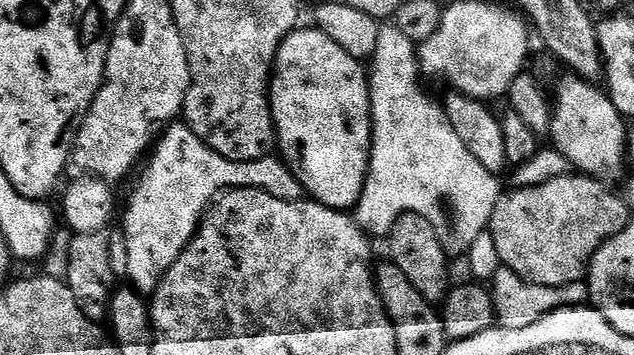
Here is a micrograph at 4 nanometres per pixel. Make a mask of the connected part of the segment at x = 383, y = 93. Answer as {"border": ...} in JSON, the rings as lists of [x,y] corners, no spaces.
{"border":[[[382,26],[378,30],[378,41],[376,42],[376,50],[374,51],[372,59],[368,64],[368,79],[370,82],[370,119],[372,121],[372,139],[370,142],[370,170],[366,174],[366,185],[362,191],[362,197],[356,205],[356,219],[358,225],[362,228],[362,231],[366,233],[367,237],[375,238],[374,236],[382,236],[382,238],[389,237],[392,226],[397,222],[401,216],[411,212],[412,214],[420,214],[424,218],[428,218],[428,222],[432,222],[434,227],[442,230],[445,229],[446,224],[446,204],[450,207],[450,212],[454,215],[454,225],[451,226],[450,240],[448,236],[448,244],[451,249],[462,248],[466,244],[466,235],[469,232],[482,232],[474,241],[470,244],[470,272],[475,281],[478,282],[489,282],[494,276],[494,284],[490,286],[490,291],[493,298],[493,306],[496,312],[495,319],[497,323],[506,329],[524,329],[526,326],[530,326],[533,322],[538,321],[540,318],[546,316],[547,312],[554,312],[558,308],[568,308],[571,306],[582,306],[587,303],[588,300],[588,288],[585,283],[579,282],[576,284],[569,284],[568,286],[562,287],[546,287],[540,286],[539,284],[530,284],[515,274],[511,268],[502,267],[502,259],[500,253],[496,250],[496,241],[493,240],[492,234],[489,229],[490,219],[492,214],[496,210],[499,200],[504,195],[504,188],[498,185],[499,177],[495,173],[484,170],[484,166],[480,166],[480,162],[476,162],[476,158],[472,158],[472,153],[464,147],[464,141],[456,135],[456,130],[452,130],[452,122],[448,122],[446,117],[445,107],[441,103],[438,104],[434,100],[430,100],[430,96],[426,92],[422,92],[423,81],[420,79],[420,69],[418,66],[418,54],[416,46],[408,38],[404,38],[404,34],[400,34],[400,30],[393,26]]]}

